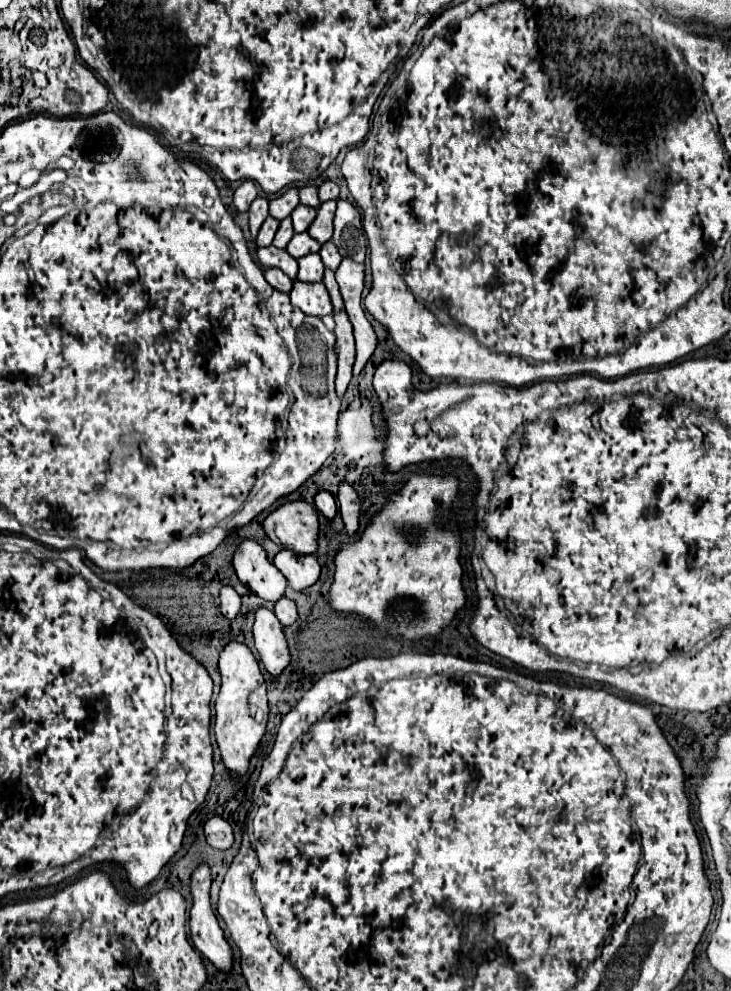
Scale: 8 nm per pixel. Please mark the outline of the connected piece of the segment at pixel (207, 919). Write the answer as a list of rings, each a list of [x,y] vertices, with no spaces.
[[[200,862],[190,878],[190,892],[192,892],[192,910],[190,910],[190,936],[194,946],[218,968],[230,970],[232,968],[232,950],[224,938],[224,932],[218,924],[216,914],[210,906],[210,866]]]

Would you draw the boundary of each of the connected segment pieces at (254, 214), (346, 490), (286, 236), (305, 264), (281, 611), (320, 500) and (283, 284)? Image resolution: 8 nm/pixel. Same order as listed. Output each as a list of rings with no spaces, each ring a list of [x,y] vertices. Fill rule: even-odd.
[[[256,198],[248,210],[248,216],[250,216],[250,234],[252,234],[252,240],[256,238],[262,222],[266,220],[268,216],[268,200],[266,198]]]
[[[346,480],[340,482],[338,488],[338,504],[340,504],[340,514],[346,526],[348,534],[354,534],[358,530],[358,516],[360,516],[360,498],[354,490],[354,486]]]
[[[284,218],[282,222],[280,222],[280,228],[278,228],[278,232],[276,232],[276,236],[274,236],[274,246],[276,248],[286,248],[288,246],[288,242],[292,240],[292,236],[294,236],[294,228],[292,228],[292,220],[290,218]]]
[[[306,254],[304,258],[298,258],[298,280],[302,282],[322,282],[324,264],[320,254]]]
[[[280,598],[280,602],[274,604],[274,614],[278,616],[278,620],[280,620],[282,626],[290,626],[290,624],[298,618],[298,612],[296,612],[296,604],[294,604],[294,600]]]
[[[320,490],[316,496],[314,496],[314,506],[330,520],[330,518],[334,518],[334,514],[336,514],[336,500],[334,500],[334,496],[330,494],[330,492],[326,492],[326,490]]]
[[[264,268],[264,278],[270,286],[274,286],[276,290],[280,292],[290,292],[292,288],[292,280],[282,272],[282,270],[276,270],[276,268]]]

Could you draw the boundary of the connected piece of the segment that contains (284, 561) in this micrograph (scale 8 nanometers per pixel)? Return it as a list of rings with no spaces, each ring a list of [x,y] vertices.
[[[282,548],[274,558],[276,568],[286,576],[294,590],[304,590],[312,586],[320,576],[320,564],[314,554],[296,554],[294,550]]]

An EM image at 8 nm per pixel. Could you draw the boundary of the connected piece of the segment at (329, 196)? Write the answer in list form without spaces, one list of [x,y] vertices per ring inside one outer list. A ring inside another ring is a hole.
[[[324,180],[324,182],[318,186],[318,194],[320,194],[320,202],[336,200],[336,198],[338,198],[338,186],[336,186],[332,180]]]

